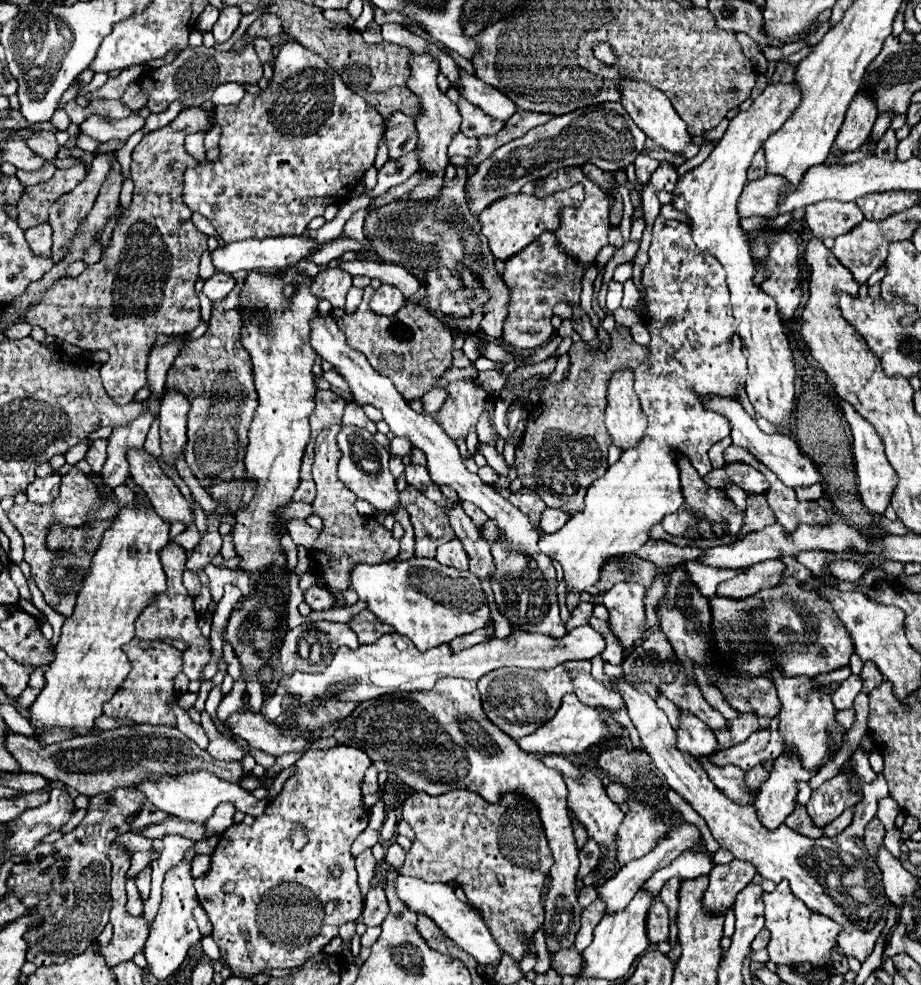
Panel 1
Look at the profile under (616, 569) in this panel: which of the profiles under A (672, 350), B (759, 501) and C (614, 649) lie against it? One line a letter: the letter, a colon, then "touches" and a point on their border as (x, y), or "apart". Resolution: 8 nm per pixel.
A: touches (608, 563)
B: apart
C: apart

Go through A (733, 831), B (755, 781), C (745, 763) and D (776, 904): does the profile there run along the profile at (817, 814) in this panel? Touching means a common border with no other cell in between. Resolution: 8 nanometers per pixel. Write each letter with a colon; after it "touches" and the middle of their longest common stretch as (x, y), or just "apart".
A: touches (860, 799)
B: apart
C: apart
D: apart

